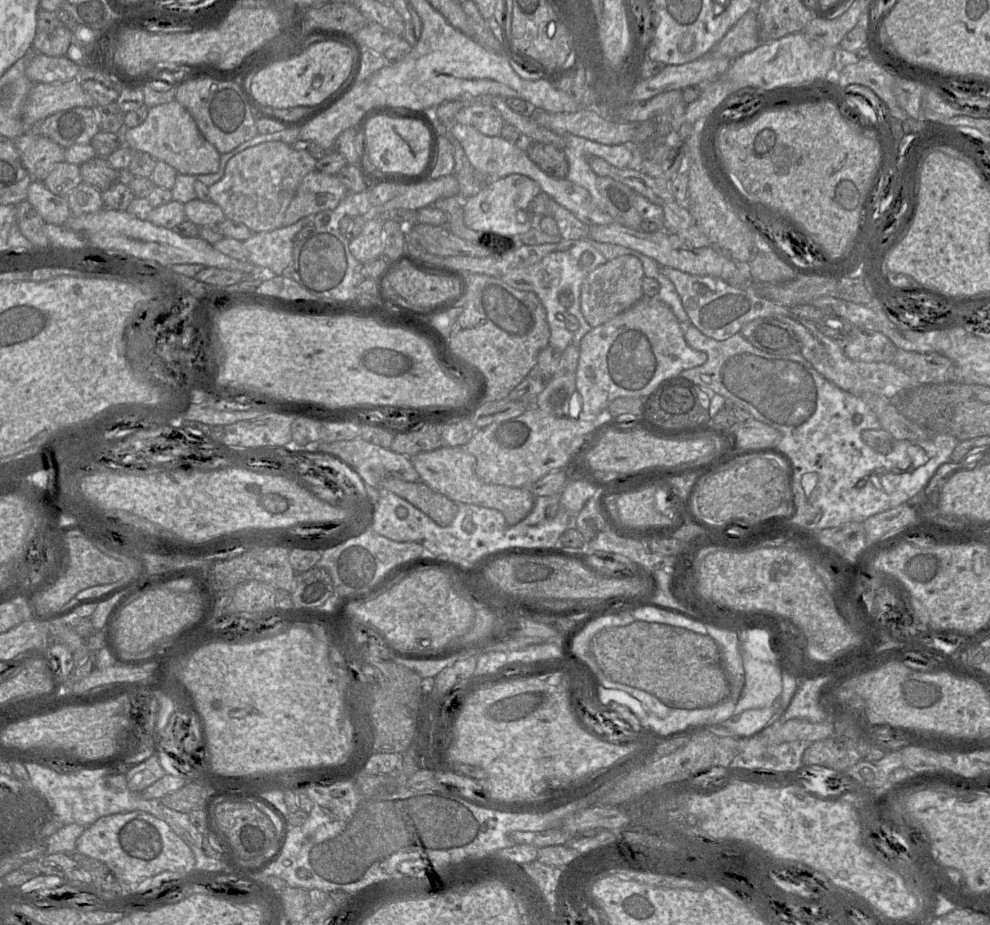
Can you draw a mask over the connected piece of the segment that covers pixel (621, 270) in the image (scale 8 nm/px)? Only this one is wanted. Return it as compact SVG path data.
M623 255L607 261L592 270L581 285L581 312L593 328L612 319L635 305L644 296L642 280L645 277L641 261L632 255Z

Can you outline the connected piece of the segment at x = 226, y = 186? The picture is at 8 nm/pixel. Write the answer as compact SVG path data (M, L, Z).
M281 141L263 142L233 156L226 165L223 177L209 186L210 201L219 205L227 219L241 222L253 233L283 227L285 212L303 178L316 169L317 160L307 151L295 150Z

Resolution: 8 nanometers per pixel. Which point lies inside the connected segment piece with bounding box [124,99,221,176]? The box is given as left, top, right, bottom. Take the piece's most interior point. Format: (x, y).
(169, 133)

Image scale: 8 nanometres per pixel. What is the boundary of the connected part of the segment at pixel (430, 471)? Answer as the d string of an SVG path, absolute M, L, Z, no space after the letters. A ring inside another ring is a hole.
M465 445L457 447L440 447L429 452L420 452L409 457L420 476L420 481L428 485L457 504L473 504L500 511L509 525L518 524L532 510L535 496L528 489L513 488L483 482L475 473L476 458L470 454Z

